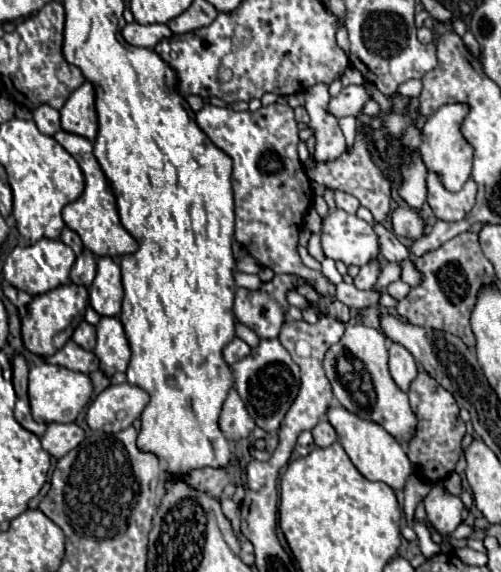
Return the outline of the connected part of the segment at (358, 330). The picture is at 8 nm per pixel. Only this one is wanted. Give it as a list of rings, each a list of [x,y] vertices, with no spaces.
[[[347,324],[339,344],[329,348],[323,368],[333,386],[337,402],[345,410],[383,426],[399,444],[409,444],[415,438],[417,416],[411,410],[407,394],[393,384],[393,378],[387,370],[387,338],[381,332],[363,324]]]

